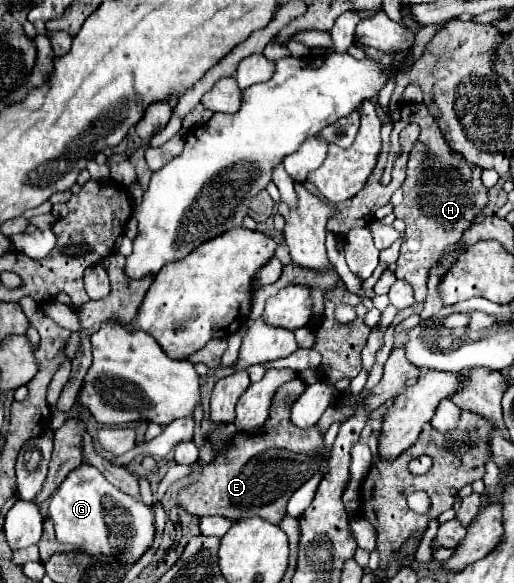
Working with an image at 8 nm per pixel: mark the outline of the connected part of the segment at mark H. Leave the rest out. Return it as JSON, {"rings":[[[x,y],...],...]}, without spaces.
{"rings":[[[424,103],[408,105],[400,111],[400,119],[394,121],[392,127],[394,151],[398,151],[398,131],[408,123],[418,123],[422,131],[418,143],[410,151],[406,181],[402,185],[404,201],[394,207],[394,215],[406,223],[396,277],[412,285],[416,301],[424,301],[428,271],[432,269],[432,263],[436,263],[436,259],[446,251],[448,245],[460,241],[464,231],[470,229],[474,219],[480,217],[482,209],[488,203],[488,189],[482,183],[482,167],[468,163],[460,153],[448,147],[436,119],[430,115]]]}

